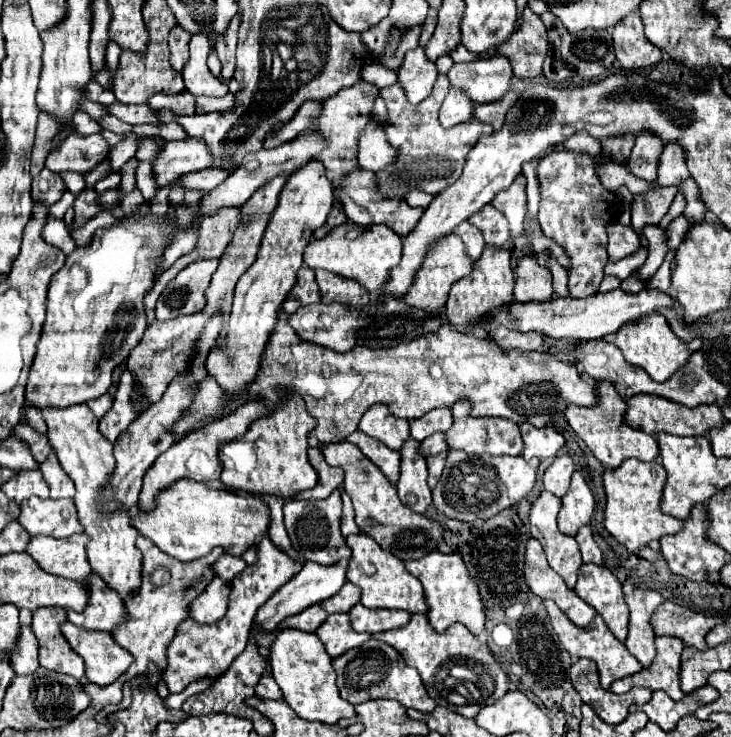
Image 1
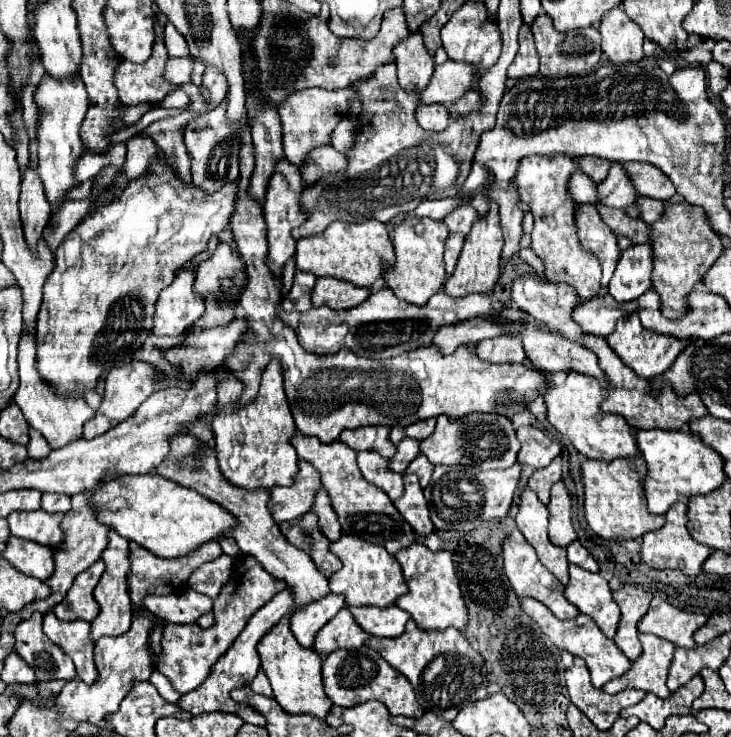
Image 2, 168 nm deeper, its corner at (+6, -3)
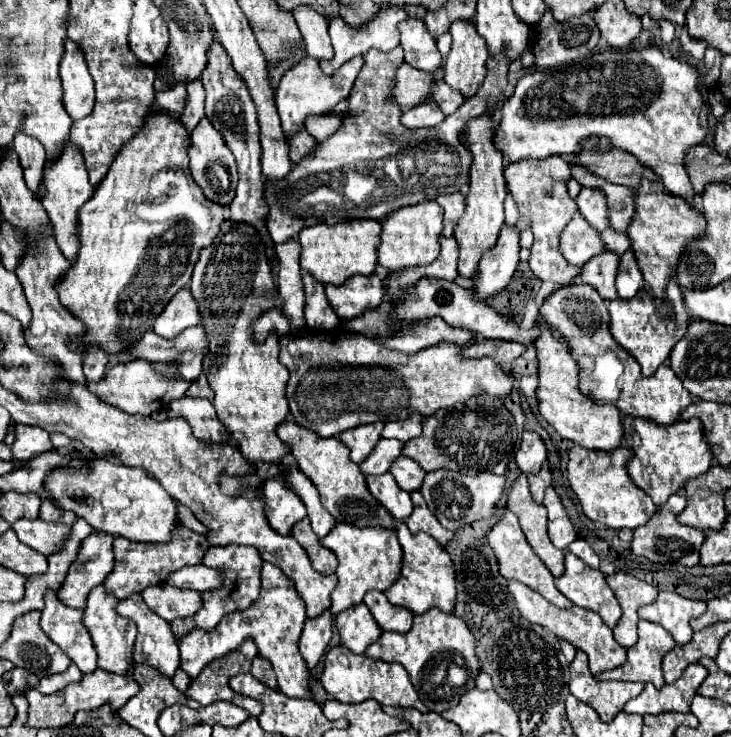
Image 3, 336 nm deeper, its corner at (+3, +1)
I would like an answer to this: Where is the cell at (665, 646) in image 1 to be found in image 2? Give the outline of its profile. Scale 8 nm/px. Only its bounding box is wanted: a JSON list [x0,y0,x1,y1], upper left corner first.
[601,634,675,698]

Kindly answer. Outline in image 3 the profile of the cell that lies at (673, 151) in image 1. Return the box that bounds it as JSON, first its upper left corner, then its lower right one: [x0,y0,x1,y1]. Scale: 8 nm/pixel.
[574,138,660,188]

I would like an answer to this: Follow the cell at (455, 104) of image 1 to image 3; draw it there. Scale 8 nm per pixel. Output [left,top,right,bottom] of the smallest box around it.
[402,100,446,128]

